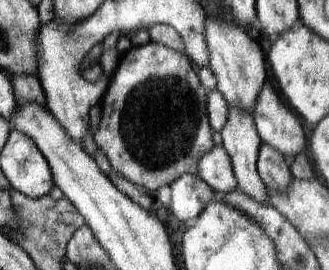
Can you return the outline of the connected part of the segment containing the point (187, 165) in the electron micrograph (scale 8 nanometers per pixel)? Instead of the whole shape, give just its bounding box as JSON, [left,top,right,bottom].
[94,41,214,195]

